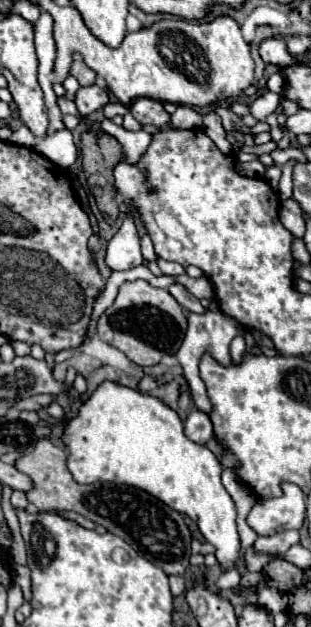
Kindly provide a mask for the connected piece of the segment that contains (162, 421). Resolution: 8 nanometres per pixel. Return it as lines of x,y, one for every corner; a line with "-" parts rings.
106,381
80,407
78,415
68,421
64,443
70,451
68,467
78,483
128,483
182,511
196,521
204,539
214,545
220,571
238,569
240,585
234,593
258,593
264,575
260,571
248,571
246,561
240,559
236,507
220,481
222,465
208,447
192,443
184,435
176,411
152,395
142,395
136,389

